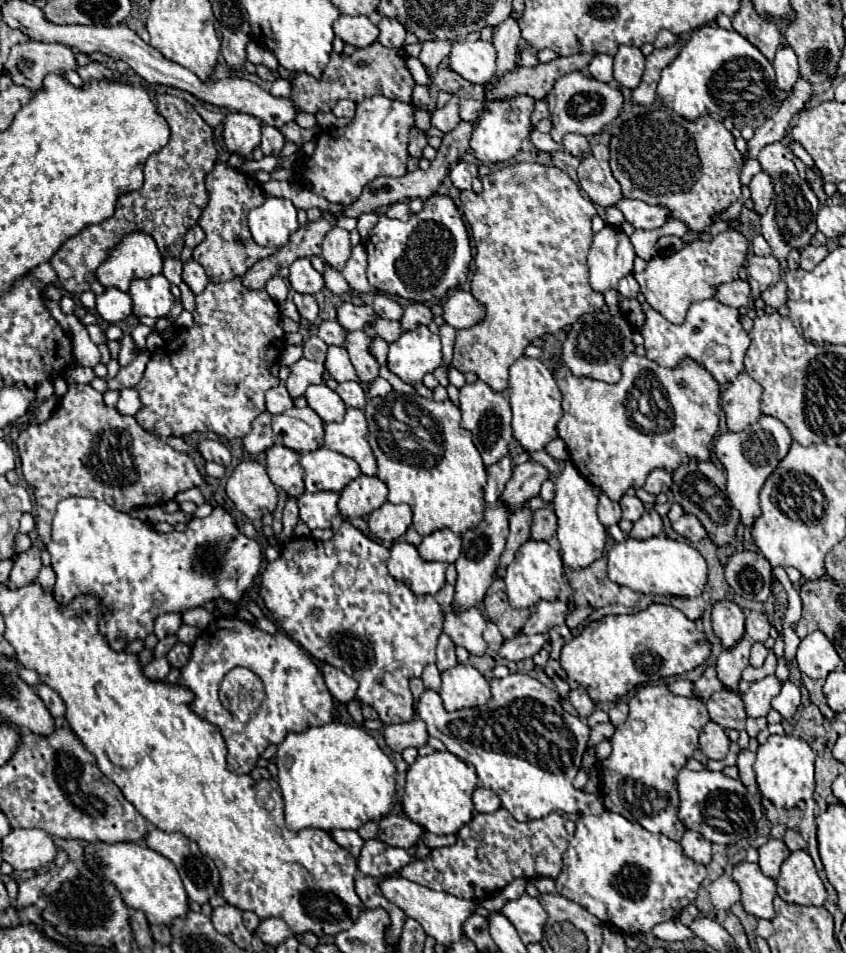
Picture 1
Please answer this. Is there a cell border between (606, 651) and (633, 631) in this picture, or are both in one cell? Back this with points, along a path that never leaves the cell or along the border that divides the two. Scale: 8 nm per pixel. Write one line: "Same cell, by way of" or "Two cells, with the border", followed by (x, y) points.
Same cell, by way of (632, 637)

